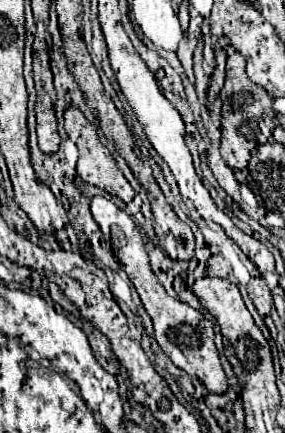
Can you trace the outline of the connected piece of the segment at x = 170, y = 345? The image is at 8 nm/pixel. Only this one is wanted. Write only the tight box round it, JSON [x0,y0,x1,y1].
[90,197,228,395]

